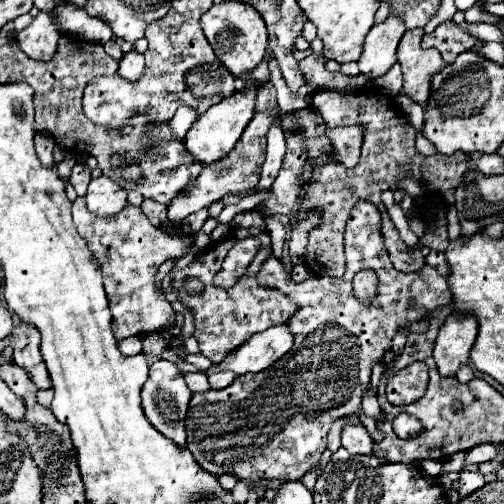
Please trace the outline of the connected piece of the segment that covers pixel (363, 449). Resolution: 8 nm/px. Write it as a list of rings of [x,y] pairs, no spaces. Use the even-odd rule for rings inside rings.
[[[345,426],[343,434],[341,434],[341,444],[347,452],[351,454],[363,454],[363,456],[371,456],[373,454],[373,440],[367,434],[365,426]]]

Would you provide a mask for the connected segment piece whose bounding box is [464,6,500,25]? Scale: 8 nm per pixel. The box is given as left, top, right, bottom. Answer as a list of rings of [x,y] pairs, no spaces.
[[[473,6],[469,10],[465,11],[464,16],[465,20],[469,23],[485,22],[495,25],[500,20],[499,17],[481,10],[478,6]]]

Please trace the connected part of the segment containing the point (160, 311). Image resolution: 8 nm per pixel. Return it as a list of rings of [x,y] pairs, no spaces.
[[[81,196],[73,202],[73,222],[77,226],[79,236],[87,242],[95,260],[101,264],[103,284],[105,284],[105,292],[107,292],[109,306],[113,312],[113,334],[117,336],[117,340],[127,338],[127,336],[145,336],[149,332],[165,330],[165,326],[175,316],[175,310],[173,310],[171,302],[165,300],[165,290],[159,288],[155,282],[157,268],[163,260],[179,260],[181,256],[189,254],[193,248],[193,236],[191,234],[175,234],[171,235],[175,238],[169,238],[169,234],[165,234],[165,232],[161,232],[161,228],[153,226],[140,207],[131,204],[127,204],[119,214],[115,214],[111,218],[95,216],[85,210],[85,200]]]

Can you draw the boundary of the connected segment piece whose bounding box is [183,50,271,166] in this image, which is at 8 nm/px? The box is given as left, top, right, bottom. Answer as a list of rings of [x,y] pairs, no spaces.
[[[267,50],[265,60],[253,70],[253,78],[251,78],[253,82],[247,82],[247,84],[245,84],[245,94],[237,92],[235,96],[225,98],[225,100],[221,100],[219,104],[211,106],[211,108],[209,108],[205,114],[201,114],[201,116],[193,122],[193,126],[189,128],[189,132],[187,132],[185,140],[183,140],[183,144],[185,144],[187,152],[189,152],[201,166],[209,166],[209,164],[213,164],[213,162],[225,158],[225,156],[233,150],[233,146],[237,144],[237,140],[241,138],[245,126],[249,124],[249,120],[251,120],[253,114],[255,114],[255,84],[261,84],[263,80],[269,78],[269,70],[267,70],[267,60],[269,60],[269,58],[271,58],[271,52]]]

